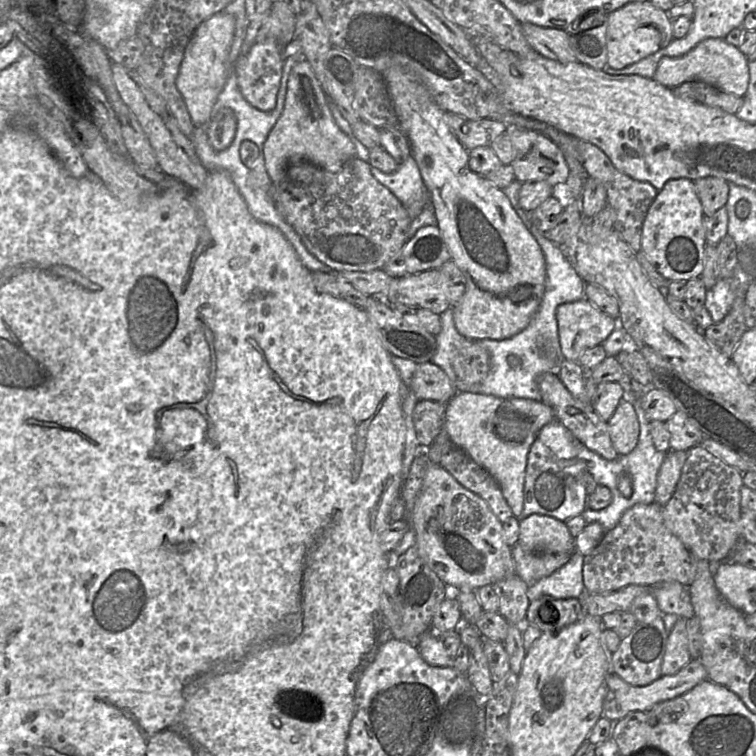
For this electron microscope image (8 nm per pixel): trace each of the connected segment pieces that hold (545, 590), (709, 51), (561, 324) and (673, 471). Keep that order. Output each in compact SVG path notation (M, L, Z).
M575 550L566 564L528 587L528 599L533 601L542 595L549 595L556 599L581 597L585 592L583 559L584 556Z
M707 38L682 56L661 58L653 79L669 88L687 81L702 81L724 92L743 97L749 84L748 59L738 47L727 43L724 38Z
M585 297L560 304L556 310L561 359L578 362L588 348L601 343L610 335L619 320L595 307Z
M671 450L658 471L654 502L665 506L675 492L688 451Z

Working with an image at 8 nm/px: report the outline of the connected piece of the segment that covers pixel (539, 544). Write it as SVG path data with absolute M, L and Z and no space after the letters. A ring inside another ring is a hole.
M532 514L519 523L518 544L527 552L561 554L575 550L575 538L565 522Z

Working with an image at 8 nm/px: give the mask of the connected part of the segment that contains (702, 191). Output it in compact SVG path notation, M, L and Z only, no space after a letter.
M708 176L694 181L697 196L705 216L712 216L728 200L728 182L720 177Z

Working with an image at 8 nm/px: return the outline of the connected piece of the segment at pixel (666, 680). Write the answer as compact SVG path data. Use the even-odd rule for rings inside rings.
M691 659L677 673L662 675L646 686L630 685L615 673L609 671L606 676L607 694L603 701L602 716L610 721L618 721L630 712L648 711L657 703L683 695L705 679L708 679L707 671L700 659Z

